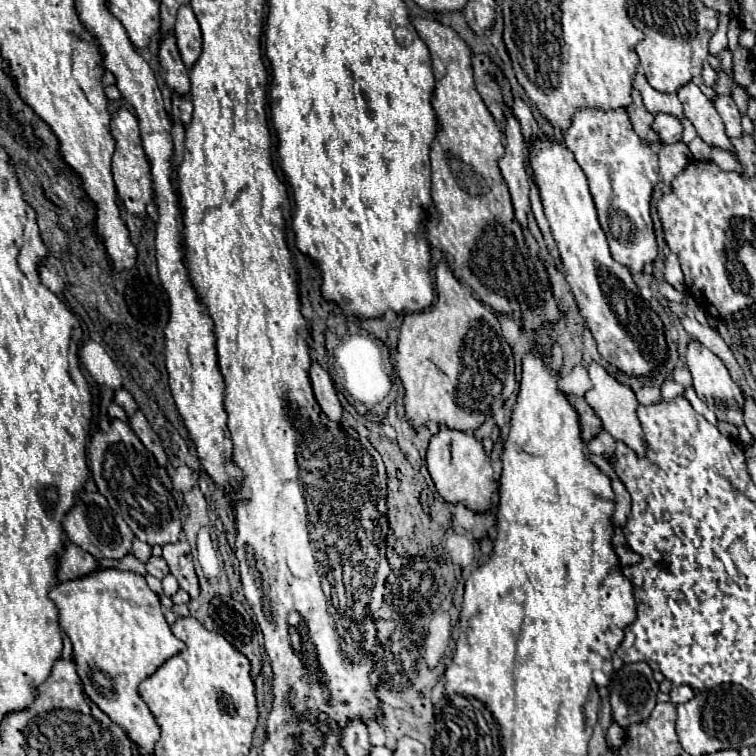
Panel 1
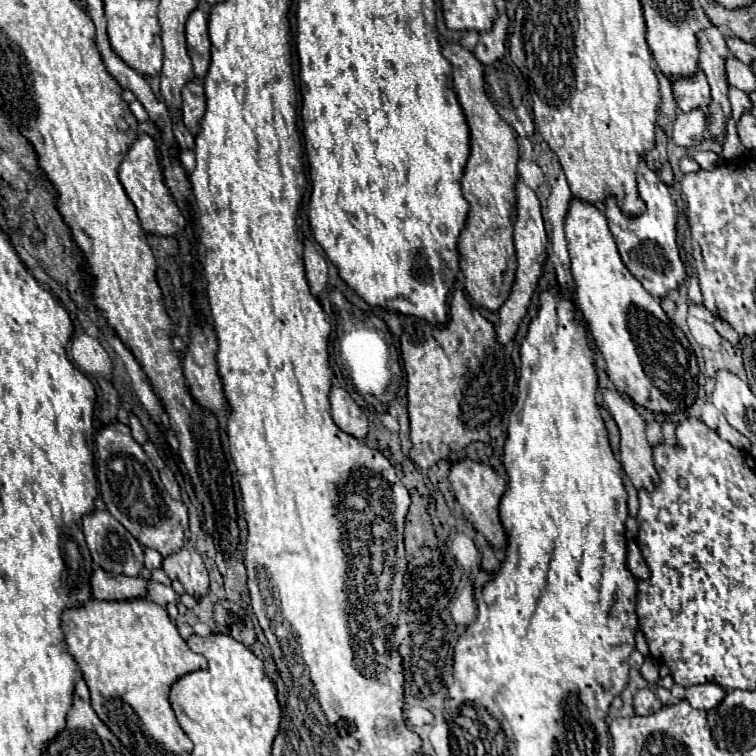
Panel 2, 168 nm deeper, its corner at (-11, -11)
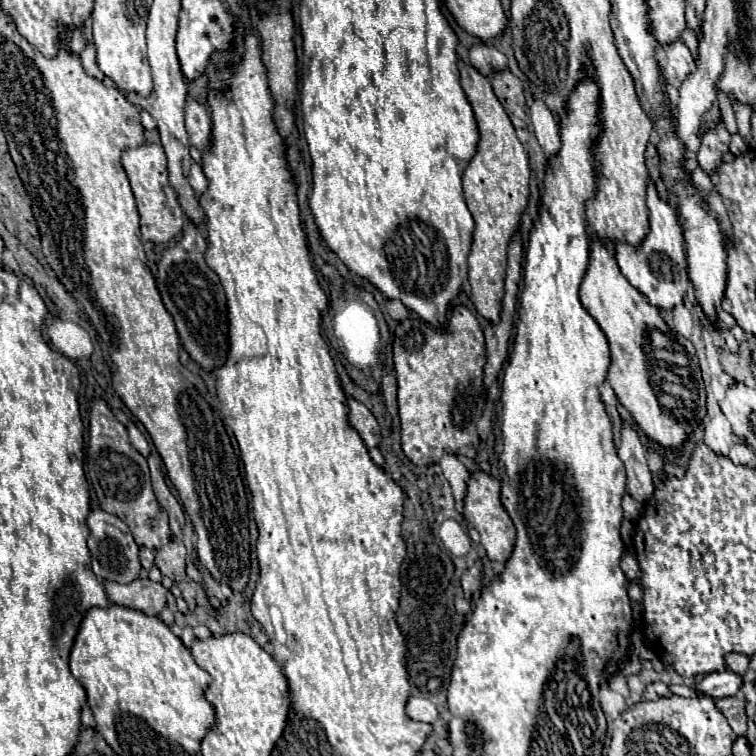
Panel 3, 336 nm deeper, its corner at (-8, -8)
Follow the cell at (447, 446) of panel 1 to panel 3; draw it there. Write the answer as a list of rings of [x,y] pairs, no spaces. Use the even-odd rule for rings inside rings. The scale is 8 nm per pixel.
[[[474,472],[468,480],[468,488],[466,488],[466,496],[464,496],[464,512],[462,514],[468,520],[468,524],[472,524],[480,532],[480,544],[484,546],[486,556],[494,562],[504,564],[508,560],[508,556],[512,554],[516,528],[514,528],[510,516],[506,514],[506,510],[500,502],[500,482],[496,478],[492,478],[490,474],[486,474],[486,472]]]

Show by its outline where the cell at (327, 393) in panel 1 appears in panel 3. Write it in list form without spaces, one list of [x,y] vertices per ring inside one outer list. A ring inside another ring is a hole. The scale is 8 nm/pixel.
[[[346,398],[346,404],[348,404],[348,422],[352,424],[352,428],[360,434],[360,438],[364,440],[364,444],[372,444],[372,446],[378,446],[380,444],[380,428],[378,428],[378,422],[376,418],[372,416],[372,412],[356,402],[354,398]]]

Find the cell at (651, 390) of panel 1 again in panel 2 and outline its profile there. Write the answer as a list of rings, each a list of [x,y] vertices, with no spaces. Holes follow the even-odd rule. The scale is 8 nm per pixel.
[[[653,419],[649,425],[647,425],[647,441],[651,443],[651,447],[657,447],[661,443],[661,423],[657,419]]]

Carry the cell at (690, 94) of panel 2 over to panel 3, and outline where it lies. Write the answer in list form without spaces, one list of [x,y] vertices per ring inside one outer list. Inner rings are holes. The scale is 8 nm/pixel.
[[[682,40],[670,44],[664,48],[666,50],[666,66],[662,70],[662,76],[666,80],[666,84],[674,86],[674,88],[680,88],[680,84],[692,74],[696,72],[696,62],[690,54],[690,50],[684,46]]]

